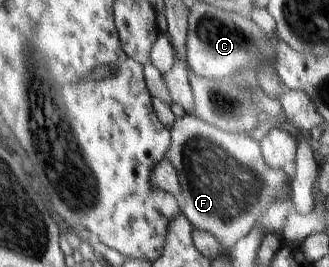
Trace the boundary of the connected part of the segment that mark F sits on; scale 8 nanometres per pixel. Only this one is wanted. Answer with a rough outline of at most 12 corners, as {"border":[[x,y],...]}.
{"border":[[188,113],[167,158],[181,213],[230,251],[290,178]]}

